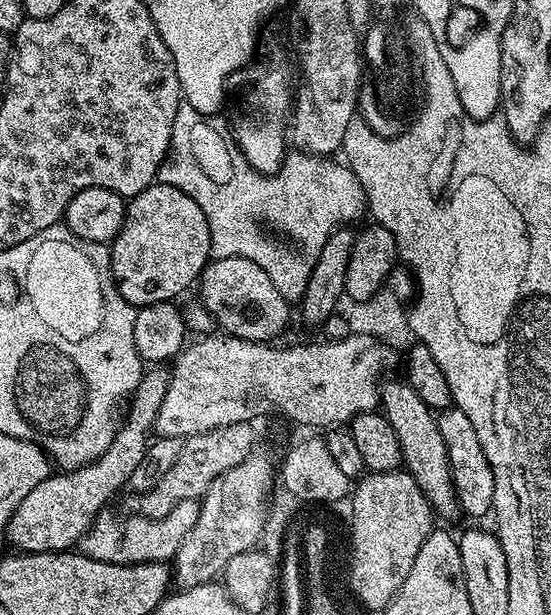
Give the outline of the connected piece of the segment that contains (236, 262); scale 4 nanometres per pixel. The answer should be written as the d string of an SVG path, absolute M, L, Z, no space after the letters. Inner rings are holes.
M241 256L218 257L209 261L197 282L200 304L212 320L230 337L243 338L246 341L274 340L289 321L290 302L274 286L257 263Z

